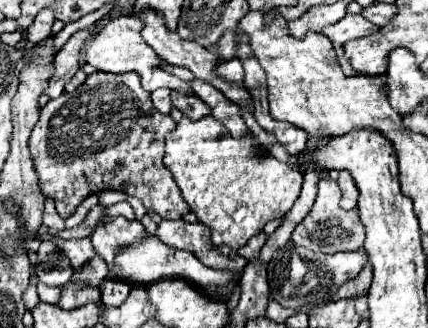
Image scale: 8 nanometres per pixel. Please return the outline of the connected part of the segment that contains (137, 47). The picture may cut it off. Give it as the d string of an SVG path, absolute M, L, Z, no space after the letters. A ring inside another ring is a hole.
M118 17L112 19L108 25L102 27L102 31L90 39L90 45L86 45L86 63L90 63L92 67L96 67L98 71L110 71L110 73L128 73L128 71L136 71L142 77L142 87L152 93L160 87L168 87L168 89L176 89L180 93L186 95L194 95L190 85L186 85L184 81L180 81L178 77L166 73L162 69L162 59L154 53L154 49L150 45L146 45L146 41L142 39L140 31L142 31L144 23L138 17Z

